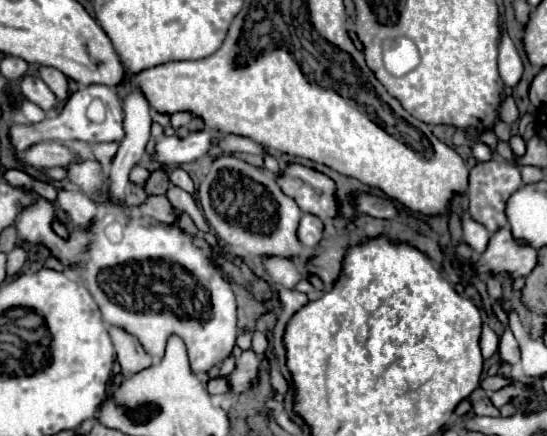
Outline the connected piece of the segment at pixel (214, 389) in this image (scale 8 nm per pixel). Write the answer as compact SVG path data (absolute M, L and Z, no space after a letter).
M211 378L207 386L209 386L211 394L227 394L231 390L231 386L229 386L229 382L225 378Z

